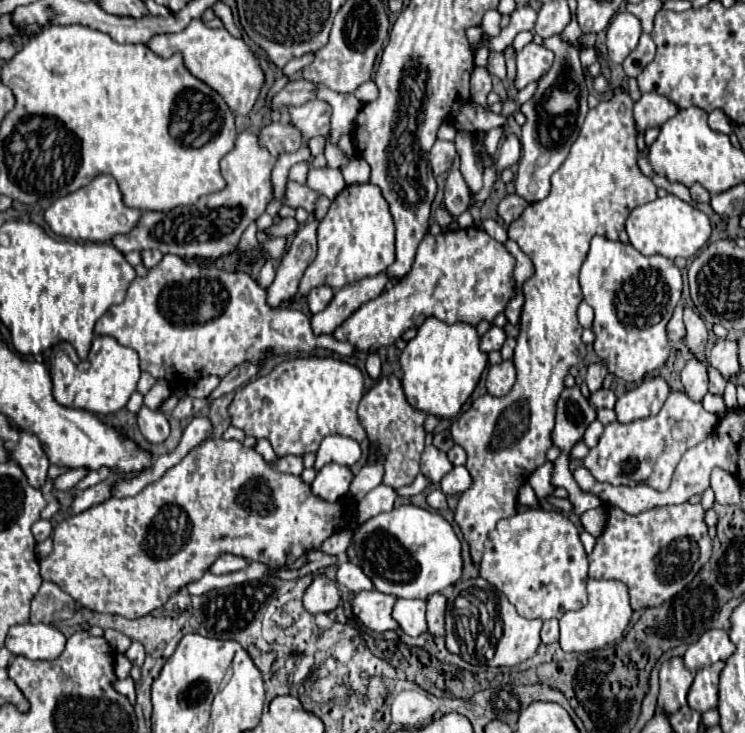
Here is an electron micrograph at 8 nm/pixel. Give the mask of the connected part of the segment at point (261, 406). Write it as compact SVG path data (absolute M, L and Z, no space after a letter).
M320 356L292 358L236 390L234 400L228 406L228 414L232 424L244 430L246 436L268 440L276 456L304 456L308 452L316 452L322 438L328 434L348 436L356 442L366 438L366 430L356 414L362 394L364 376L356 366Z

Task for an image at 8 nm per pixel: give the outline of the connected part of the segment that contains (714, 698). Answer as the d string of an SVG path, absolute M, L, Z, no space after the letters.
M716 662L714 666L706 666L696 672L696 680L688 690L688 706L702 712L716 708L718 704L718 676L724 668L724 662Z

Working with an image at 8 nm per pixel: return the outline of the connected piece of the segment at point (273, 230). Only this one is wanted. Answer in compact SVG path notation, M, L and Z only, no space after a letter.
M282 218L278 224L272 224L270 228L266 228L266 236L272 240L272 238L278 238L278 236L290 236L298 230L298 222L296 218Z

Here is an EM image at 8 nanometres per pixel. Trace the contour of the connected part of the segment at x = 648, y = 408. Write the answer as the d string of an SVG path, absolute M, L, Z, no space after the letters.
M662 378L644 380L638 388L626 392L616 400L616 408L614 408L616 420L622 424L628 424L628 422L658 414L668 394L670 394L670 388Z

